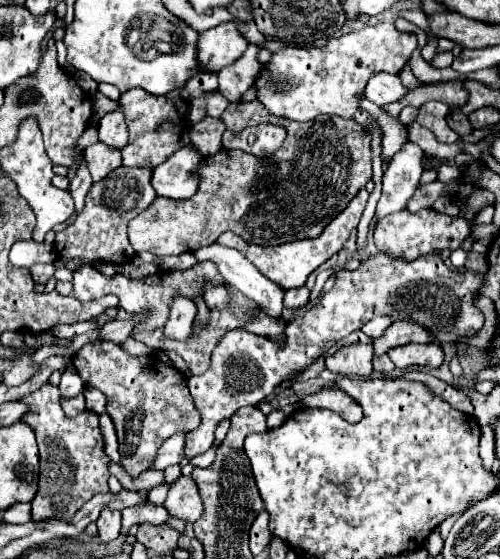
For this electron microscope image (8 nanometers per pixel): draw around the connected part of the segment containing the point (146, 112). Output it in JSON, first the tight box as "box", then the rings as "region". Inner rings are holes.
{"box":[119,89,189,141],"region":[[[131,89],[121,95],[119,103],[123,105],[127,125],[129,125],[129,141],[135,141],[135,137],[159,129],[165,121],[183,123],[189,127],[187,113],[189,103],[181,97],[181,93],[175,89],[163,97],[155,97],[151,93],[143,93],[143,89]]]}

